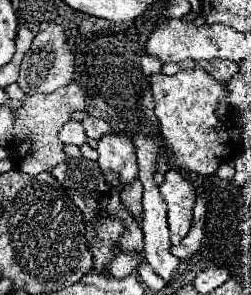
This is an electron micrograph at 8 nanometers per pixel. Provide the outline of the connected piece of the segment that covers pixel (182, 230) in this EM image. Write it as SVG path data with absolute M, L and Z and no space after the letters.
M168 170L164 182L160 184L160 196L168 204L168 228L170 242L180 244L188 234L192 224L192 208L196 192L188 180L184 180L176 170Z

